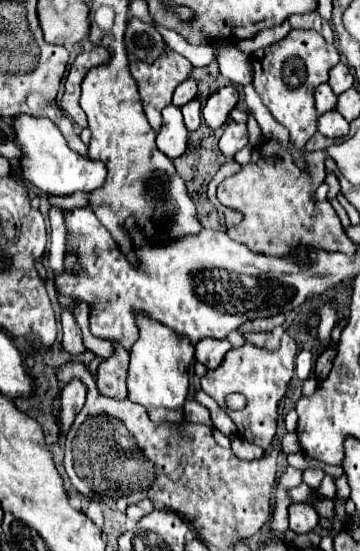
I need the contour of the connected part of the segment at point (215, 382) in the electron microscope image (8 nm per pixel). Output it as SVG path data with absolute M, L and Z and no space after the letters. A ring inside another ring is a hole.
M284 335L280 341L280 349L266 351L258 349L254 345L242 345L238 349L230 349L216 369L208 369L206 375L200 379L202 391L206 391L210 397L218 401L222 409L230 415L230 419L238 427L238 435L246 439L248 443L254 443L262 449L268 449L272 445L272 439L276 435L276 421L278 421L278 403L286 393L286 385L294 377L294 361L296 361L298 347L290 335ZM230 393L242 393L246 397L246 407L242 411L230 411L224 403L226 395Z

